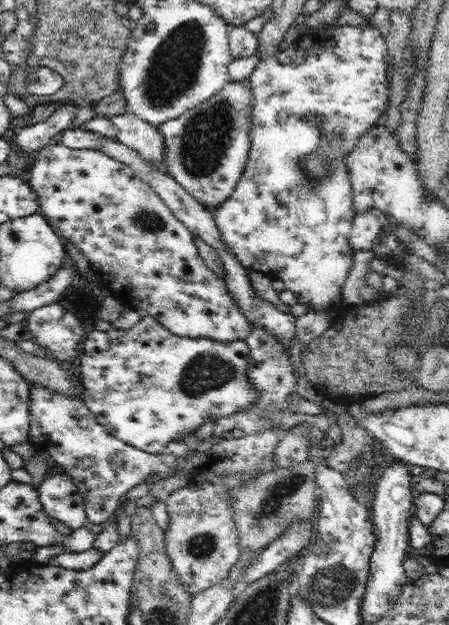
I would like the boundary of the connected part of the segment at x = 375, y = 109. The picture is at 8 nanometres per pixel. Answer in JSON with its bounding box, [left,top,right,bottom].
[212,24,391,315]

